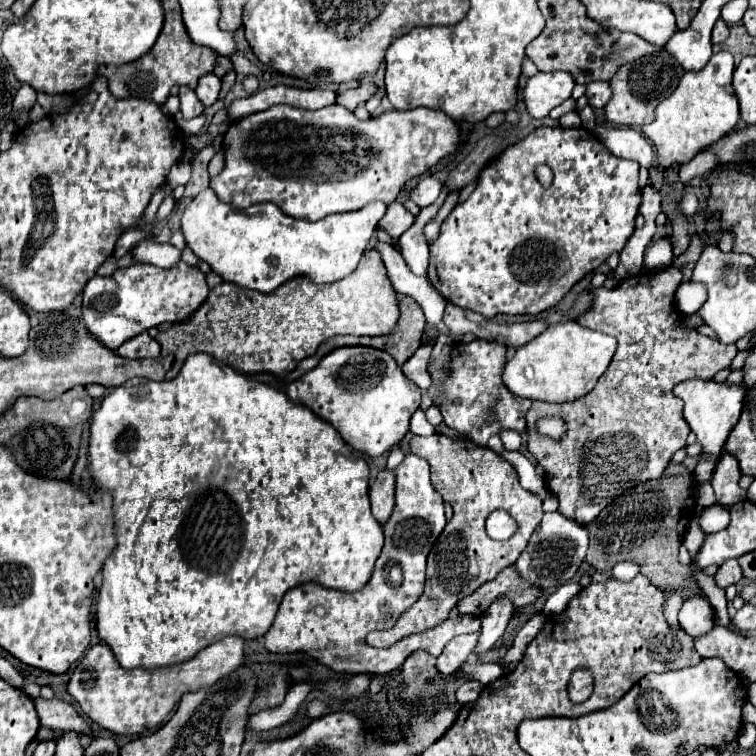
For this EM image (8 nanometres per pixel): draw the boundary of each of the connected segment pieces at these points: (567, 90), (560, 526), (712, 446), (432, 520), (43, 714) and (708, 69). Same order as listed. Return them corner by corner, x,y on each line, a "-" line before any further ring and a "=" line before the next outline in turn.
537,72
531,76
523,88
523,100
529,116
545,118
555,106
571,96
575,82
569,72
=
551,512
543,516
539,528
535,530
527,548
523,550
523,554
517,558
513,566
517,574
525,578
525,582
529,582
531,586
537,586
543,590
557,588
575,576
581,562
585,560
587,546
589,546
589,536
583,526
579,526
573,520
567,520
559,512
=
685,380
673,388
675,396
679,396
685,402
683,416
689,428
697,434
697,442
701,444
701,456
719,458
723,452
723,446
729,438
729,432
735,428
741,408
743,408
743,388
741,386
727,386
727,384
715,384
711,380
=
407,454
405,460
395,468
395,476
397,476
395,510
391,514
391,520
387,520
385,526
383,526
385,546
383,546
383,550
377,558
371,580
357,592
327,590
327,588
323,588
319,584
313,584
313,582
305,582
301,586
291,588
281,600
281,606
279,606
279,612
275,616
273,626
263,636
265,648
269,652
307,652
313,658
317,658
321,664
329,666
331,670
351,672
351,674
371,672
372,675
378,676
401,668
403,660
411,654
411,650
417,650
415,644
407,642
411,638
405,638
405,640
393,644
391,648
373,648
365,642
369,632
391,628
397,622
397,618
421,596
423,584
425,584
427,554
429,554
431,546
435,544
437,536
441,534
441,530
447,522
445,512
443,512
443,498
441,498
441,494
435,492
435,488
429,482
429,464
427,464
427,460
423,460
415,454
=
35,698
33,700
37,706
37,716
43,728
59,728
59,730
75,730
79,734
91,736
91,726
73,710
71,704
53,698
53,700
43,700
=
721,50
713,54
705,68
699,72
685,72
677,90
655,108
655,120
641,130
655,144
657,162
661,168
689,162
697,152
717,142
737,126
739,104
731,86
733,70
733,54

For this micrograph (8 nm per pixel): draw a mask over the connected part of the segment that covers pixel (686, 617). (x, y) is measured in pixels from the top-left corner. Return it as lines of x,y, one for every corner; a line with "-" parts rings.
691,596
683,600
679,610
679,624
689,636
701,636
715,626
715,614
705,596

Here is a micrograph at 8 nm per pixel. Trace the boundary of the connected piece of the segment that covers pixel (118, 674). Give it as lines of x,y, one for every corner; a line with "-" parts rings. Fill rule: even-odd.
229,636
203,648
195,658
177,666
125,670
119,666
107,644
99,642
87,648
85,656
79,660
71,674
67,690
79,702
81,710
105,730
111,730
115,734
143,734
155,726
161,726
185,692
195,692
203,686
211,686
219,678
237,670
243,664
243,652
245,640
239,636

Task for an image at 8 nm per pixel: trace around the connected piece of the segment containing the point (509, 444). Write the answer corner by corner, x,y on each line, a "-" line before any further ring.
513,430
501,432
501,440
503,440
507,450
519,450
519,446
521,446
521,436
517,432
513,432

